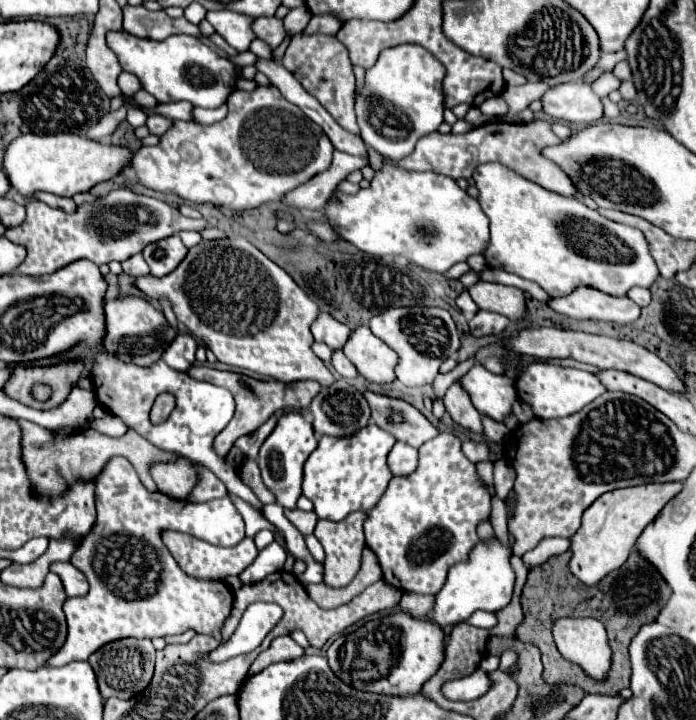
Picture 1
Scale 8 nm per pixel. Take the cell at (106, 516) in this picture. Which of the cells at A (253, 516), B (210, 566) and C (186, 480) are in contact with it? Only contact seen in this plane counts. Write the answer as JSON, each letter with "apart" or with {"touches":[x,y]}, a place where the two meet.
{"A":{"touches":[238,512]},"B":{"touches":[196,538]},"C":{"touches":[171,496]}}

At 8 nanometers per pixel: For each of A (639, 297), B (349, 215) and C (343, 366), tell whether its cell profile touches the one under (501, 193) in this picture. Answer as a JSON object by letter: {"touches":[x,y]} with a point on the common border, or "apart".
{"A":{"touches":[635,286]},"B":{"touches":[488,220]},"C":"apart"}

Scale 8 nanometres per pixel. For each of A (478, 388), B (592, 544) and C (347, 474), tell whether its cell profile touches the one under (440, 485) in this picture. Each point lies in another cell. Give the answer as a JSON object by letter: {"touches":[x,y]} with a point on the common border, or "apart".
{"A":"apart","B":"apart","C":{"touches":[380,495]}}

